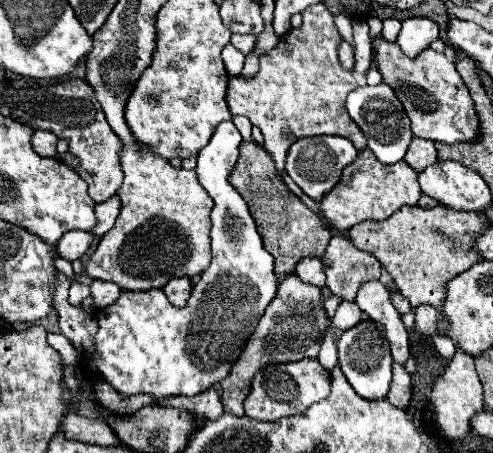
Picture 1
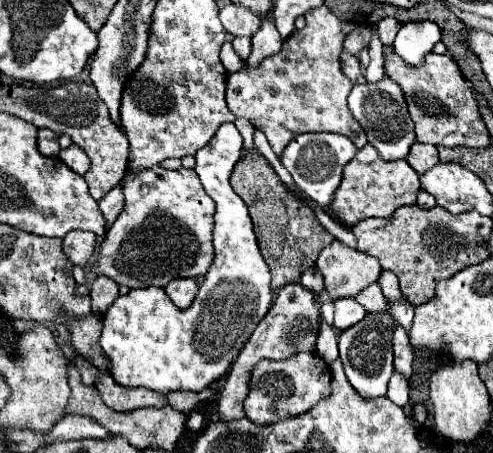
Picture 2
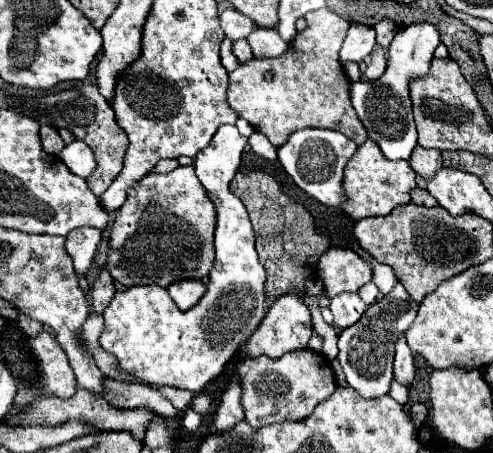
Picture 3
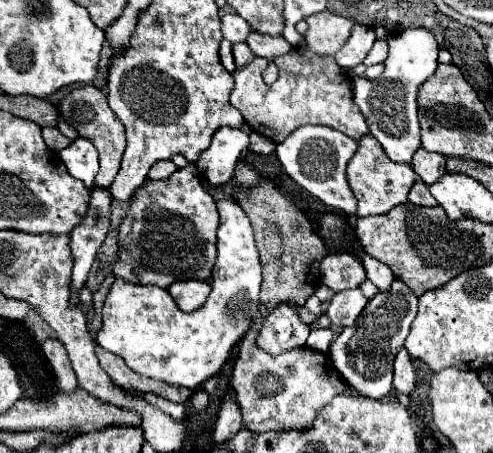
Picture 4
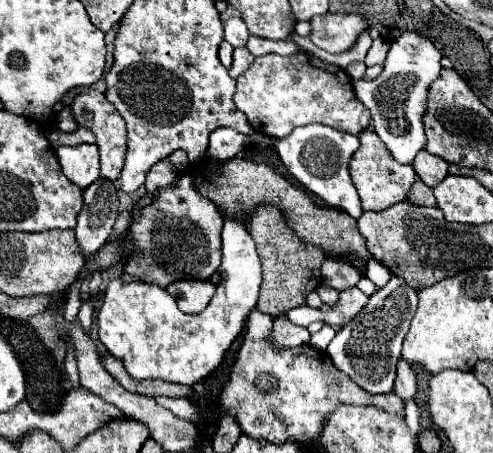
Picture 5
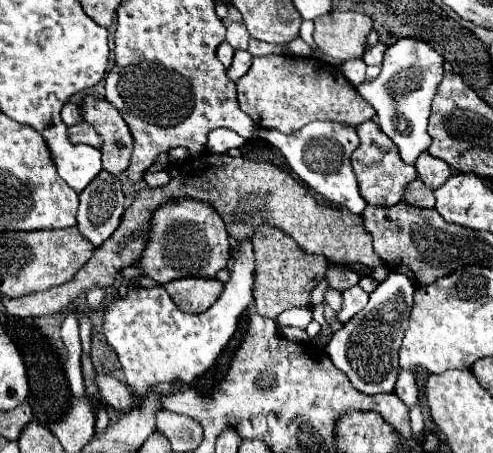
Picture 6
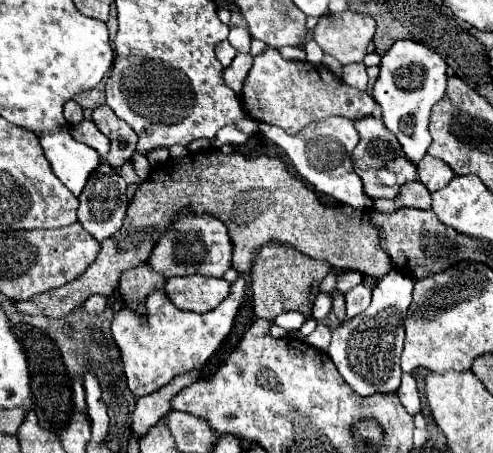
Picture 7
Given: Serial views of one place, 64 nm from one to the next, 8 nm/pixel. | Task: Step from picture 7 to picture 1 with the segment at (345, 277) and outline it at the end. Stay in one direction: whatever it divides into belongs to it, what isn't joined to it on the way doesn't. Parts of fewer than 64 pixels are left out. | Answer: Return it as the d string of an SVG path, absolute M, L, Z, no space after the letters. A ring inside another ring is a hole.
M332 236L324 260L324 272L328 276L326 286L332 294L354 302L362 282L380 278L380 262L368 252L358 250L346 236Z

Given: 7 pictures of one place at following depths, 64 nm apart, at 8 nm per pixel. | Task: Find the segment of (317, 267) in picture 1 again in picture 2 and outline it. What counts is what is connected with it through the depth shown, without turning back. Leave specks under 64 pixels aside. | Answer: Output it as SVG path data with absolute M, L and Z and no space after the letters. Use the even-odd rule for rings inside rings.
M310 266L302 272L302 280L300 284L304 284L304 288L308 286L312 292L320 294L324 290L324 282L322 282L322 276L320 276L320 270L316 266Z

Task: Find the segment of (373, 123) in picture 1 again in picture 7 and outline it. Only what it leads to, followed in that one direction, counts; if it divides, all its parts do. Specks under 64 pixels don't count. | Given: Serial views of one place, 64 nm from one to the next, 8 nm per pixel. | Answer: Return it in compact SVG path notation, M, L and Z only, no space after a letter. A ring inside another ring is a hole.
M396 40L382 56L380 76L372 86L372 98L382 108L382 120L386 128L394 132L406 158L414 164L422 160L432 142L428 132L430 110L444 96L446 80L446 62L420 42Z

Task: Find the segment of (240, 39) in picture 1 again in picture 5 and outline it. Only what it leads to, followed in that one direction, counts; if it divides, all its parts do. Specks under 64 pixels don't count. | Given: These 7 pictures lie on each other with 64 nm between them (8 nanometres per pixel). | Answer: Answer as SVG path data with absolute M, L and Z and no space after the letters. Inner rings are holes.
M234 48L234 62L232 62L232 68L228 70L232 78L238 78L244 70L250 68L254 56L248 52L248 48Z

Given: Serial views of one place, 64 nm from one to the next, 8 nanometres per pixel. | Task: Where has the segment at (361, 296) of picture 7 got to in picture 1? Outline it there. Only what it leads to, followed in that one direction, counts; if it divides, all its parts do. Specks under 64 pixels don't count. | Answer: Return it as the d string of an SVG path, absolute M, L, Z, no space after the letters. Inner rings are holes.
M342 302L332 318L332 324L340 330L348 330L360 322L360 308L356 302Z

